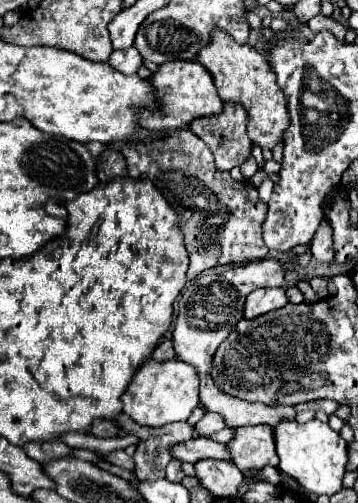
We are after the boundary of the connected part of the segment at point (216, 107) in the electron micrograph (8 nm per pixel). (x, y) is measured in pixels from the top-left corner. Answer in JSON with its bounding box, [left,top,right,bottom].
[141,60,223,132]

